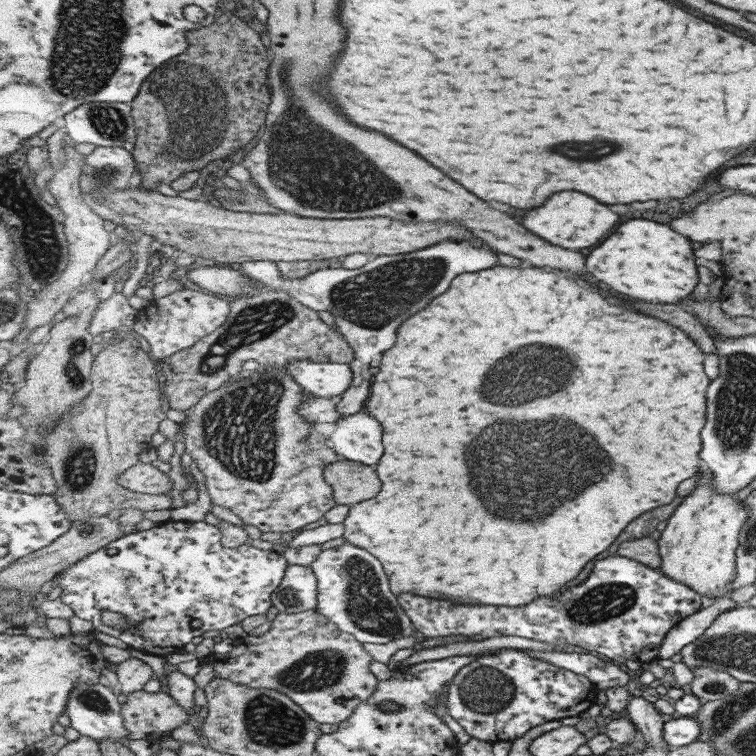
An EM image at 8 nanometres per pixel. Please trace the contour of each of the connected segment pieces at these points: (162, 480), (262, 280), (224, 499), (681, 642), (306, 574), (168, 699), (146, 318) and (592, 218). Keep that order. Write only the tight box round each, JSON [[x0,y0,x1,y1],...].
[[119,462,173,495],[240,241,497,418],[180,364,342,534],[660,595,735,663],[274,564,318,613],[121,690,189,742],[133,289,231,360],[525,192,621,250]]

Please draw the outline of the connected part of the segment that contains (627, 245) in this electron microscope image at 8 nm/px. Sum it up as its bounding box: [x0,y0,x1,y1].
[587,220,697,304]

